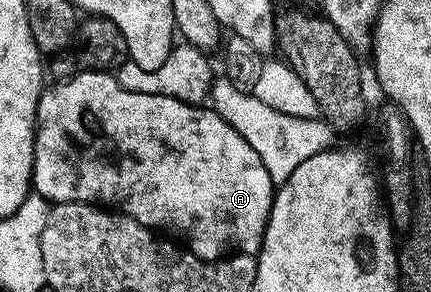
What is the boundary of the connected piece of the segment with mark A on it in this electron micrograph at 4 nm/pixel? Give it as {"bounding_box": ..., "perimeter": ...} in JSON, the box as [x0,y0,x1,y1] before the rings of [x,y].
{"bounding_box":[32,70,274,262],"perimeter":[[[85,70],[73,78],[60,80],[52,85],[49,85],[40,95],[36,109],[32,190],[39,197],[46,199],[49,204],[59,201],[90,202],[104,208],[115,208],[119,213],[138,220],[138,224],[179,240],[195,258],[201,258],[204,262],[219,262],[220,259],[233,254],[259,255],[274,197],[270,172],[266,172],[266,164],[262,164],[262,156],[258,156],[258,152],[254,152],[254,148],[246,144],[244,137],[217,110],[204,104],[184,103],[182,100],[172,99],[166,95],[142,95],[140,92],[128,92],[111,73],[98,70]]]}

